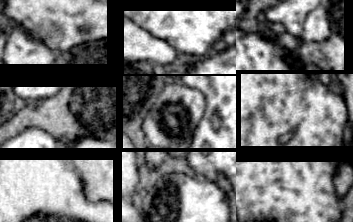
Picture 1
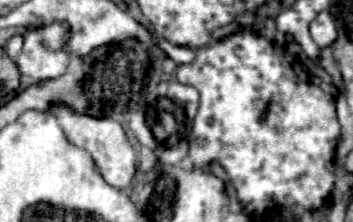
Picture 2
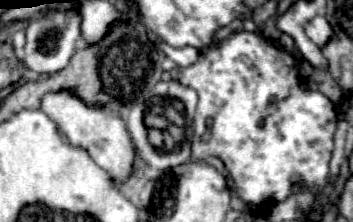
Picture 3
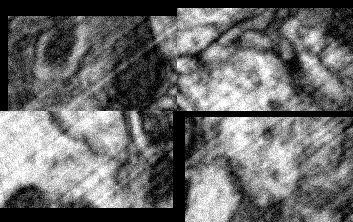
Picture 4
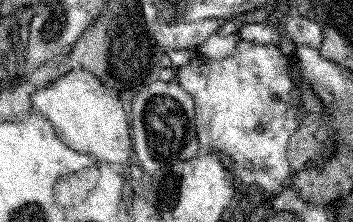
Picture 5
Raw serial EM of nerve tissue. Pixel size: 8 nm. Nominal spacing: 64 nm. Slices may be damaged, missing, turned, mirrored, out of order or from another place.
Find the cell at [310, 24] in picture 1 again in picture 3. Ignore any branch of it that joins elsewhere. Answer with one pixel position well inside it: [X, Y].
[319, 30]

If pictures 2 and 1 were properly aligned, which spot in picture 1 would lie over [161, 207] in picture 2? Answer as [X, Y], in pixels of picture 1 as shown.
[165, 211]

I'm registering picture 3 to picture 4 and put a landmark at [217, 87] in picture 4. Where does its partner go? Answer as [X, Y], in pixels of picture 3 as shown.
[217, 80]

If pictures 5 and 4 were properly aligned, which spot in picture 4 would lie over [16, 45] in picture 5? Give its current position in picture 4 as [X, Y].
[24, 60]

